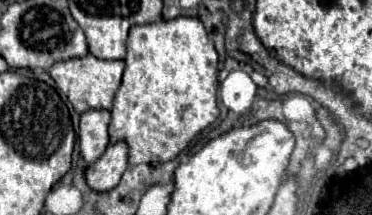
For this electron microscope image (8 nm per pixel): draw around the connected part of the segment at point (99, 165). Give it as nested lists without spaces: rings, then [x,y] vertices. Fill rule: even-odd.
[[[124,140],[116,144],[108,144],[106,152],[88,166],[86,170],[86,182],[94,190],[112,190],[128,168],[128,144]]]

